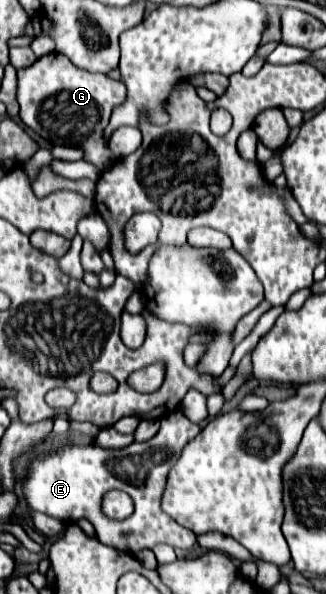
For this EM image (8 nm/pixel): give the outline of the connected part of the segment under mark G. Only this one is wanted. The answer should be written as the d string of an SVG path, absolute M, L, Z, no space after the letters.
M49 53L37 59L31 67L19 69L17 75L17 103L21 109L21 121L53 145L83 147L85 157L89 157L89 161L99 171L105 171L113 163L113 153L103 141L103 129L107 127L115 105L123 103L127 95L123 83L103 73L89 73L79 69L59 53Z

